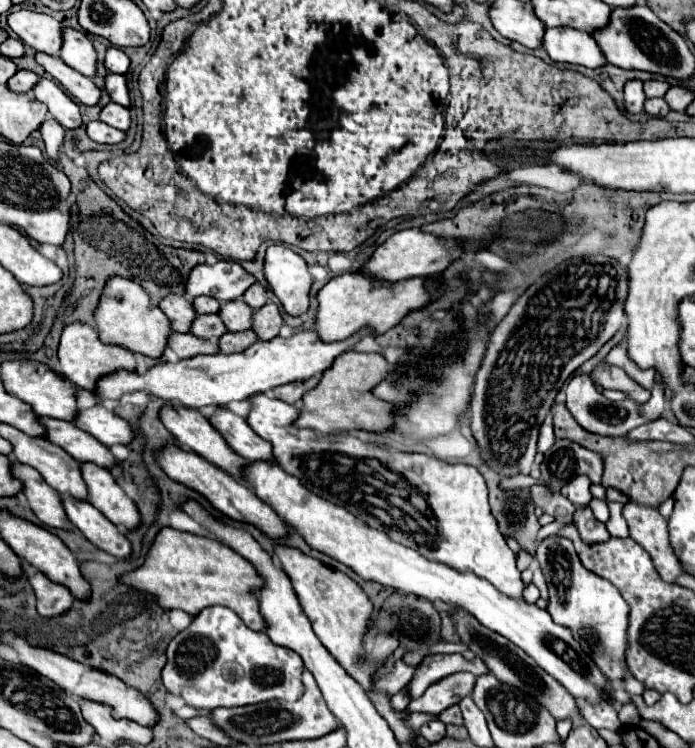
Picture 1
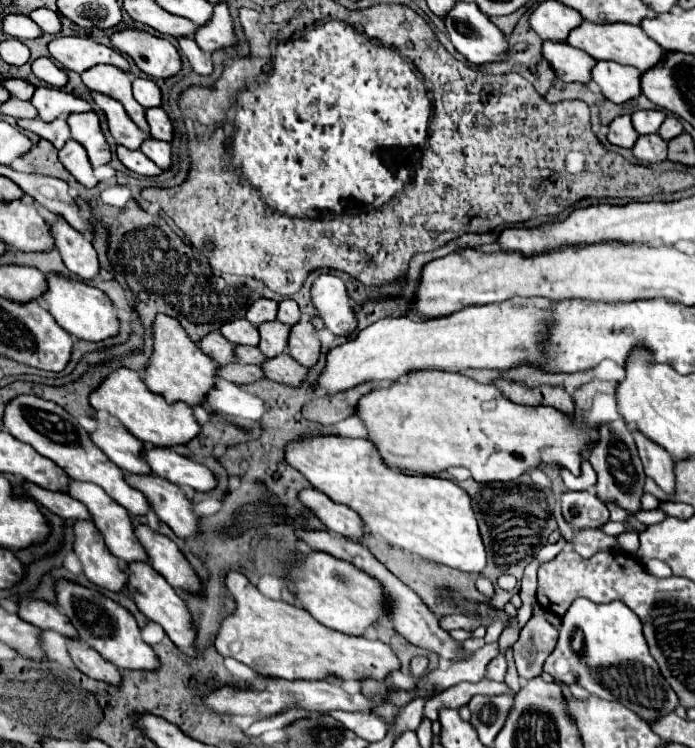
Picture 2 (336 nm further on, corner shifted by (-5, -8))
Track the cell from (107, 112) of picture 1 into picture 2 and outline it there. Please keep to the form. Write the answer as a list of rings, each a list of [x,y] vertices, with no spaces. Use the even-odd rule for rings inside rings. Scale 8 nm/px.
[[[149,136],[141,144],[141,152],[145,156],[149,156],[163,170],[171,166],[171,146],[167,142],[163,142],[163,140],[155,140],[155,138]]]

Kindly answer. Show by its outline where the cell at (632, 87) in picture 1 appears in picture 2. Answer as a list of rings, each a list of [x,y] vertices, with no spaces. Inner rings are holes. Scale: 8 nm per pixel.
[[[617,116],[611,124],[609,124],[609,134],[607,134],[609,142],[615,146],[623,146],[623,148],[633,148],[635,140],[639,138],[639,134],[633,130],[633,122],[631,116]]]

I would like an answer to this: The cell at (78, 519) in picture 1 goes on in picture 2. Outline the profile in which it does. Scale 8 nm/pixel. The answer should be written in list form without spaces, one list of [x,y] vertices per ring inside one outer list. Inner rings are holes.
[[[129,562],[123,572],[127,574],[127,592],[137,604],[137,608],[153,622],[161,624],[167,636],[187,654],[195,654],[193,642],[195,642],[195,628],[191,624],[191,614],[185,606],[185,602],[179,598],[179,594],[169,586],[169,582],[157,574],[147,562]]]

